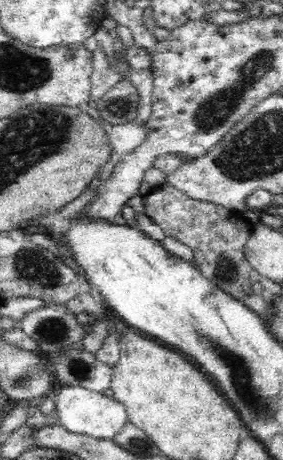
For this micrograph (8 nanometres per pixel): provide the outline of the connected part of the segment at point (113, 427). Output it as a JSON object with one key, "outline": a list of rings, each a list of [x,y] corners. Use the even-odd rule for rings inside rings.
{"outline":[[[56,385],[56,413],[60,425],[71,433],[92,436],[95,439],[113,440],[117,433],[128,423],[127,409],[115,398],[106,397],[103,392],[91,391],[85,387]]]}

